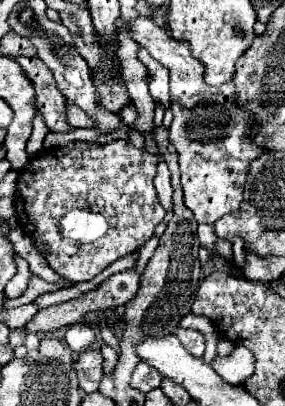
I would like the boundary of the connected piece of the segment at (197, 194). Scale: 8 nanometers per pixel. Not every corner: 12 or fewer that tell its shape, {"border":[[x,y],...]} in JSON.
{"border":[[139,16],[133,40],[171,72],[169,140],[185,206],[239,212],[267,148],[235,82],[207,86],[189,44]]}

